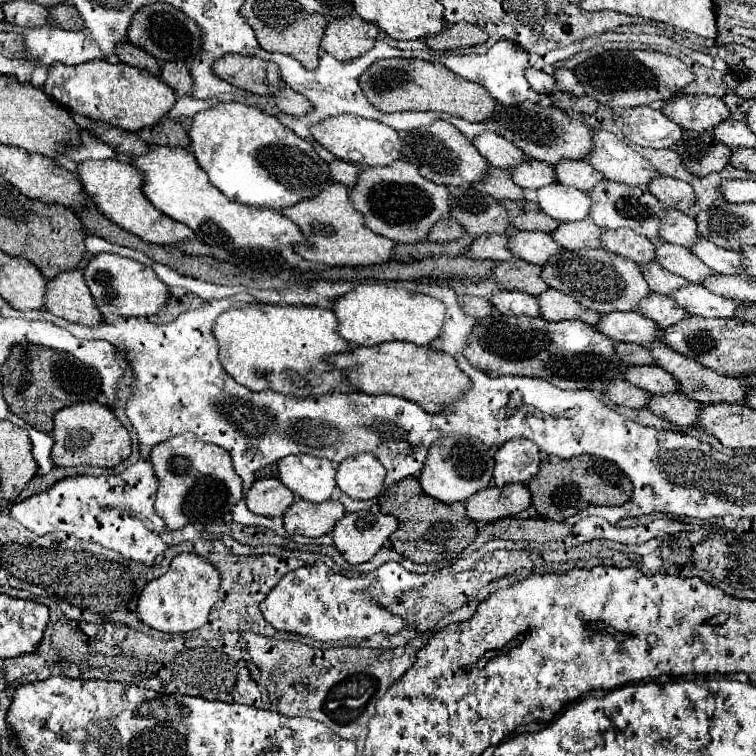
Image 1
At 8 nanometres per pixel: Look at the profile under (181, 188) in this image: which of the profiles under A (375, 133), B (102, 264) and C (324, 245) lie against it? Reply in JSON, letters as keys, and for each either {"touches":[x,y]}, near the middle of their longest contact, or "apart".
{"A":"apart","B":"apart","C":{"touches":[298,229]}}

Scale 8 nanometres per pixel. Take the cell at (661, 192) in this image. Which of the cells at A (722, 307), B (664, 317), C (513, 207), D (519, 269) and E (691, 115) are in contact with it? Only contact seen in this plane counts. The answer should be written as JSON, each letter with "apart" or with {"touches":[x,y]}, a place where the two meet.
{"A":"apart","B":"apart","C":"apart","D":"apart","E":"apart"}

